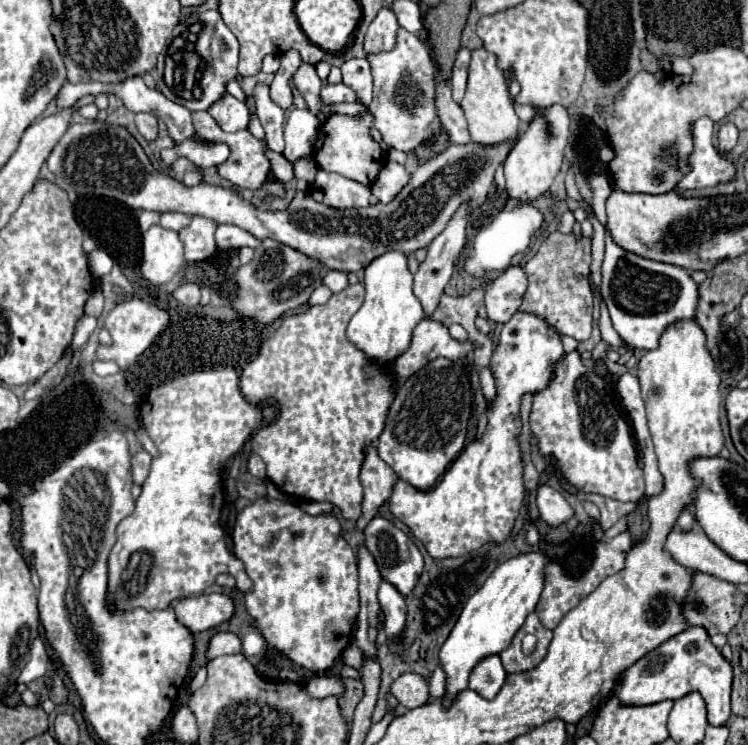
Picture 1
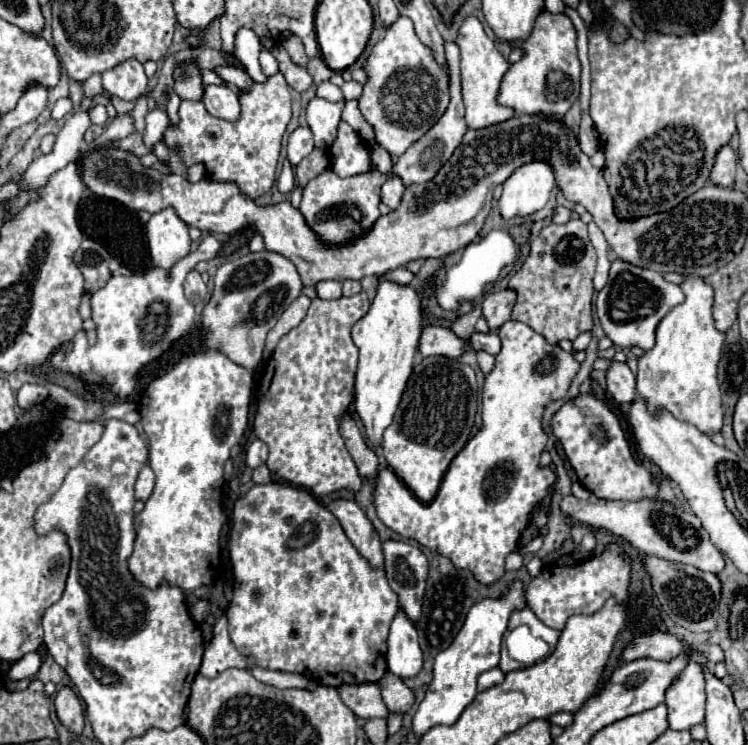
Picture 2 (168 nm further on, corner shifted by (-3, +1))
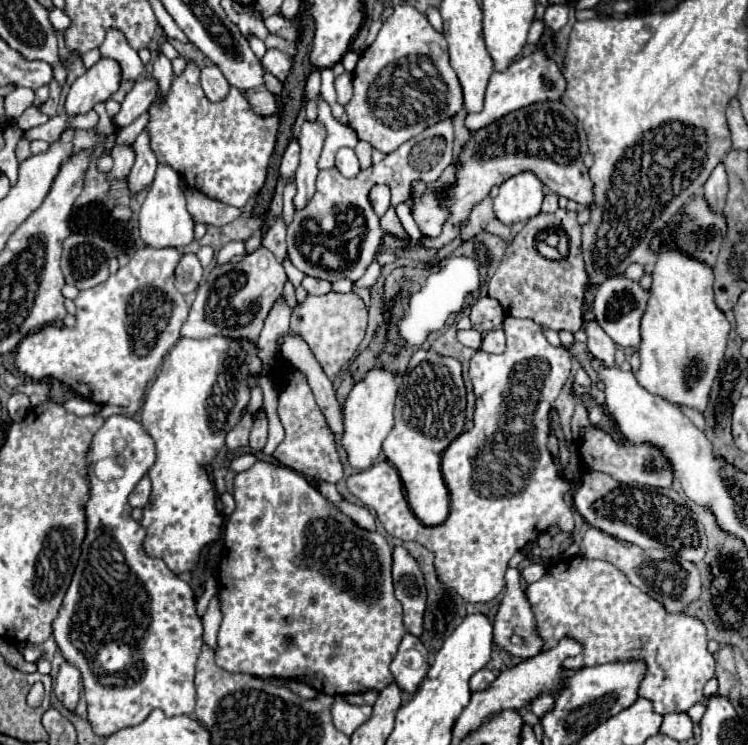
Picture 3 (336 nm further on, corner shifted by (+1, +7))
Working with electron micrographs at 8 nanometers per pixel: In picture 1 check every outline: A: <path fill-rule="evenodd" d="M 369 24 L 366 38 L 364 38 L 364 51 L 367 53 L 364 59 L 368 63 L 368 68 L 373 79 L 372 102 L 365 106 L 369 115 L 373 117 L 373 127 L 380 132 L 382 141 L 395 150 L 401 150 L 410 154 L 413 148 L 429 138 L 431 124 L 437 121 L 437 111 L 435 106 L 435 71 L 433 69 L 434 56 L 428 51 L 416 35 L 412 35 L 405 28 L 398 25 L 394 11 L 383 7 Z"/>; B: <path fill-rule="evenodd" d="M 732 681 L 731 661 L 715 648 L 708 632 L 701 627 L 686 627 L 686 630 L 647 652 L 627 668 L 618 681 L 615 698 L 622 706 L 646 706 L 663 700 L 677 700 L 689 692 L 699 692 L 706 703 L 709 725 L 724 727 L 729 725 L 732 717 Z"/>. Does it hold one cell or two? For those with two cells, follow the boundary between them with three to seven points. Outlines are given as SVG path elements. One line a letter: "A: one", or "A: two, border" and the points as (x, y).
A: two, border (399, 27), (395, 34), (395, 44), (390, 49), (367, 54)
B: one

